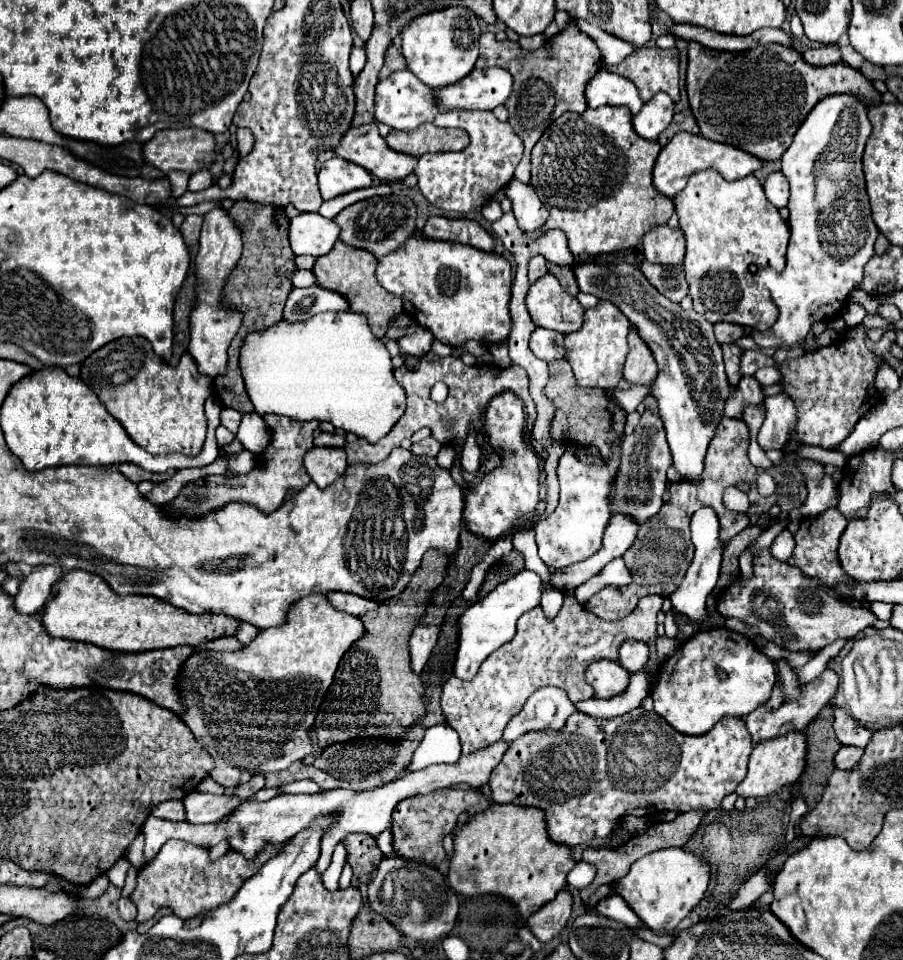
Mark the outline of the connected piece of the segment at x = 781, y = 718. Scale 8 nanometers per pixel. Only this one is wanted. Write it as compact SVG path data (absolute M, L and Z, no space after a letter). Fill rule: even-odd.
M826 669L822 675L818 675L814 681L806 683L804 689L802 689L802 695L792 699L792 701L784 701L778 709L774 711L768 711L766 707L758 707L754 709L748 717L746 717L746 729L752 737L754 743L760 743L760 741L768 741L768 739L774 739L774 737L780 737L784 733L790 733L792 729L804 729L804 725L808 725L808 721L812 721L820 709L824 705L828 705L832 701L832 697L836 695L836 689L838 689L838 675L830 669Z

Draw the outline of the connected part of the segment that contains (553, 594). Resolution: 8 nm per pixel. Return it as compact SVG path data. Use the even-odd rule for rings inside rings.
M546 587L546 589L544 589L544 595L542 595L542 609L544 609L546 619L550 619L550 621L552 621L552 619L556 617L556 613L560 611L562 601L564 601L564 595L562 595L560 591L550 589L550 587Z

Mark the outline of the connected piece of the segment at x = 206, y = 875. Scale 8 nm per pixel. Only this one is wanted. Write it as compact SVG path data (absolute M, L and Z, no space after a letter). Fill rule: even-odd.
M186 841L164 843L160 853L152 861L148 861L148 865L138 873L138 885L136 885L134 893L130 895L138 907L136 923L144 923L150 917L154 917L154 913L160 907L170 907L174 911L174 915L178 915L182 919L192 919L196 915L204 915L206 909L214 909L218 905L228 903L236 895L236 889L248 877L252 877L252 871L260 869L270 857L278 855L282 847L284 847L284 843L276 845L276 847L268 845L254 861L244 859L236 851L228 851L218 861L210 861L208 849L190 845Z

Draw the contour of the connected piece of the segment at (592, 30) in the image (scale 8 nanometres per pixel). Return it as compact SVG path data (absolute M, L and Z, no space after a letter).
M576 21L576 25L596 41L604 65L618 65L620 61L624 61L634 51L632 45L628 45L626 41L620 41L618 37L602 31L600 27L594 27L586 21Z

